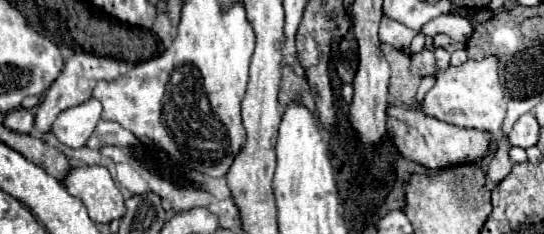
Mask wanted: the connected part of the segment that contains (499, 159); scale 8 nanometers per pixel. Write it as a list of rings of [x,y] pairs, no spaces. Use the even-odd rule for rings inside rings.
[[[497,150],[489,162],[489,172],[487,172],[487,178],[493,182],[493,184],[499,184],[505,176],[509,176],[513,168],[513,162],[509,160],[509,154],[507,150]]]

